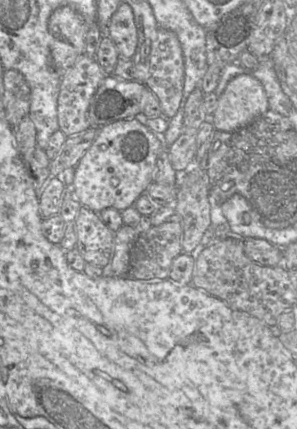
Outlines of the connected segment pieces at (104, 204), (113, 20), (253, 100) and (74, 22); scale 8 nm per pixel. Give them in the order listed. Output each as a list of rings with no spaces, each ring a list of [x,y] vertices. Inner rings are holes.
[[[144,119],[118,120],[100,127],[92,145],[74,168],[72,185],[66,187],[71,188],[81,206],[97,213],[105,208],[121,212],[132,207],[153,182],[157,157],[166,149],[161,137],[145,126]]]
[[[121,1],[111,16],[104,35],[113,41],[119,58],[132,59],[138,42],[137,28],[132,8],[125,1]]]
[[[252,75],[233,78],[217,99],[213,127],[223,132],[235,132],[249,125],[268,109],[261,83]]]
[[[68,5],[60,6],[51,13],[48,20],[51,66],[61,79],[77,58],[85,53],[85,36],[90,25]]]

